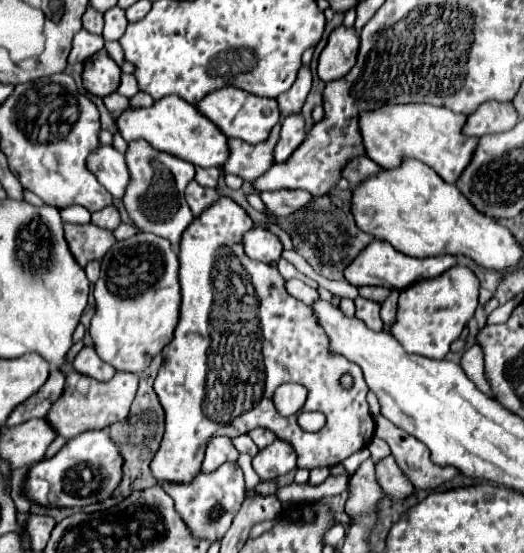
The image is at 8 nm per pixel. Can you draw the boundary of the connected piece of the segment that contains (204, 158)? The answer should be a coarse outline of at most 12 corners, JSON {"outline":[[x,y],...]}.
{"outline":[[165,96],[117,118],[147,140],[193,166],[221,168],[227,138],[195,106]]}

